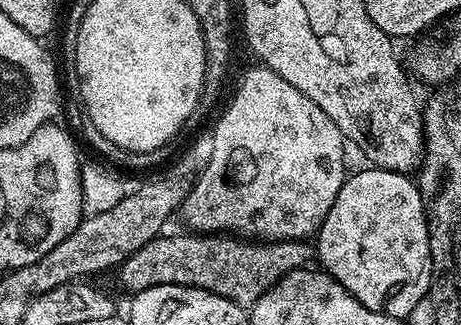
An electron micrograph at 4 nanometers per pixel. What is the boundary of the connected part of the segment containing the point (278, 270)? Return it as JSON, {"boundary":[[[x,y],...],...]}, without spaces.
{"boundary":[[[162,233],[152,239],[143,249],[131,253],[121,262],[119,274],[121,283],[136,293],[143,289],[151,289],[155,285],[183,285],[215,293],[219,297],[227,297],[227,301],[235,301],[241,307],[252,308],[254,303],[263,297],[284,275],[292,271],[302,270],[311,259],[311,247],[308,242],[299,239],[278,239],[276,241],[254,241],[228,233],[184,233],[185,235],[168,235]]]}

